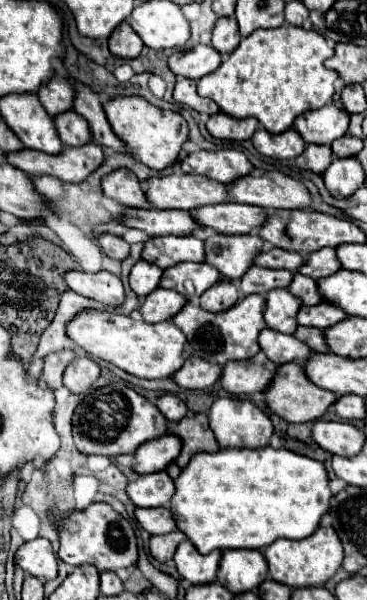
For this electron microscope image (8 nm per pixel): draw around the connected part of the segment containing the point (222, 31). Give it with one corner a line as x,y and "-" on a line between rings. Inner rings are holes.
219,17
213,29
213,47
221,55
229,55
241,41
235,17

